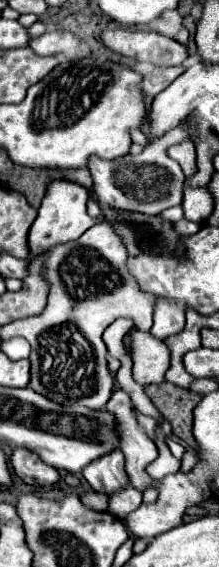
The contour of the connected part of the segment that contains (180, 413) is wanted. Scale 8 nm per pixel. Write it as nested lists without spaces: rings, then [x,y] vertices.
[[[161,382],[161,386],[147,386],[145,392],[153,400],[157,410],[167,418],[167,422],[171,422],[173,434],[195,450],[197,442],[191,434],[191,426],[193,426],[193,408],[201,400],[201,396],[191,390],[177,388],[175,384],[169,382]]]

